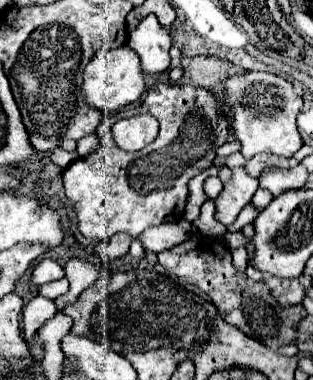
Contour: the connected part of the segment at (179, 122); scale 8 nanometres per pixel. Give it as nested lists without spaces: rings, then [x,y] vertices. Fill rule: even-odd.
[[[155,84],[139,106],[111,114],[111,116],[103,116],[97,128],[97,138],[99,138],[97,150],[85,158],[77,158],[75,162],[67,166],[67,170],[63,170],[65,196],[71,200],[71,206],[77,214],[81,234],[85,238],[99,242],[99,240],[111,238],[115,232],[127,232],[129,236],[139,236],[149,226],[159,226],[165,222],[181,220],[187,196],[189,196],[187,182],[211,166],[211,162],[215,160],[217,148],[225,144],[229,128],[231,128],[229,120],[221,112],[217,98],[211,96],[209,90],[197,88],[191,84],[175,84],[175,86]],[[137,112],[139,114],[149,112],[159,120],[159,136],[155,138],[155,142],[151,142],[139,152],[123,152],[115,146],[111,138],[111,124],[121,118],[135,116]]]

